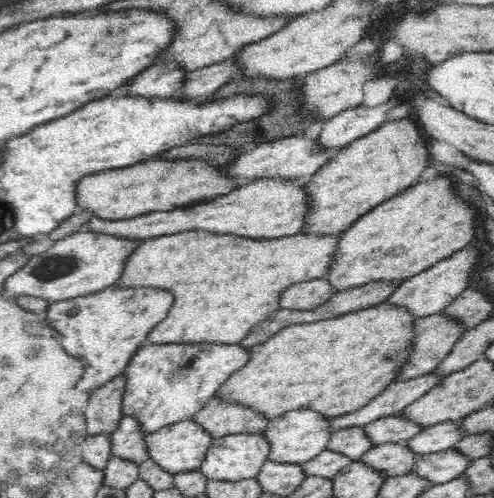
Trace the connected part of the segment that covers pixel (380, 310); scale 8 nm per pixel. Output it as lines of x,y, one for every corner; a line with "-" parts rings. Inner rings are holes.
380,303
379,305
367,309
336,316
336,318
330,318
320,322
312,322
312,324
287,326
283,330
280,330
280,332
276,332
272,338
268,338
266,342
256,344
254,348
248,347
247,350
248,355
250,355
250,360
244,364
243,368
236,370
236,372
228,376
228,380
220,386
220,389
216,392
214,397
220,397
220,399
226,403
248,405
254,408
254,410
264,413
264,415
268,417
268,420
273,419
274,417
279,417
281,414
287,413
289,410
306,408
314,409
318,413
324,414
327,417
342,416
345,413
354,412
354,410
366,406
370,400
374,400
378,394
382,394
390,384
394,383
396,376
398,376
398,372
402,370
402,366
406,364
406,360
408,360
408,356
410,356
412,340
414,340
414,322
416,319
418,318
414,318
414,315
404,307
390,305
388,303

